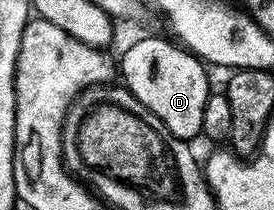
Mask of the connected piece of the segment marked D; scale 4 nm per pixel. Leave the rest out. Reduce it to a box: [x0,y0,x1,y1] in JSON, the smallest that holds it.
[120,36,212,142]

